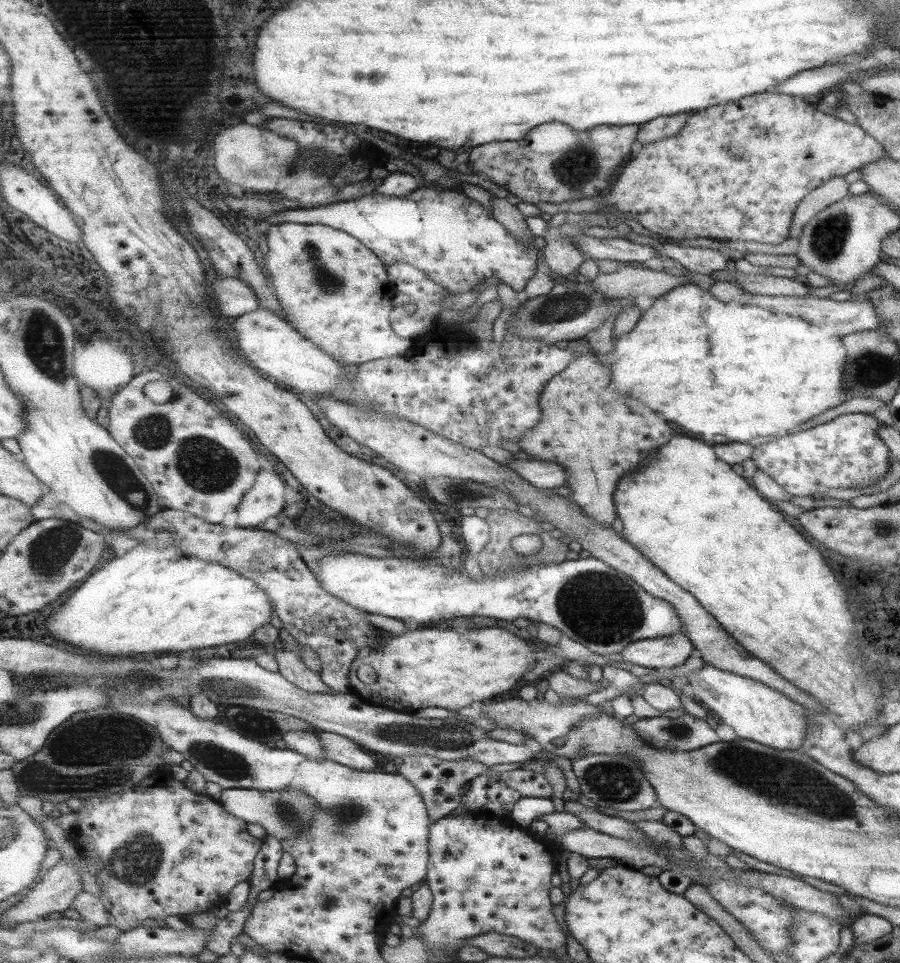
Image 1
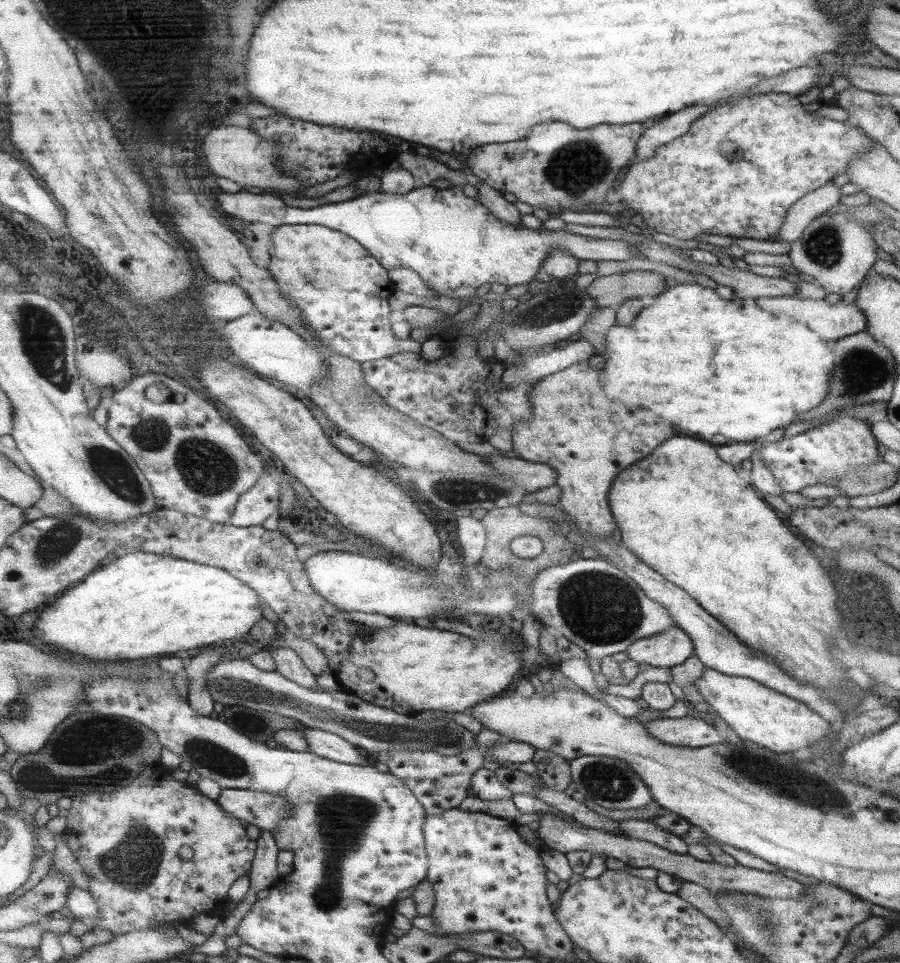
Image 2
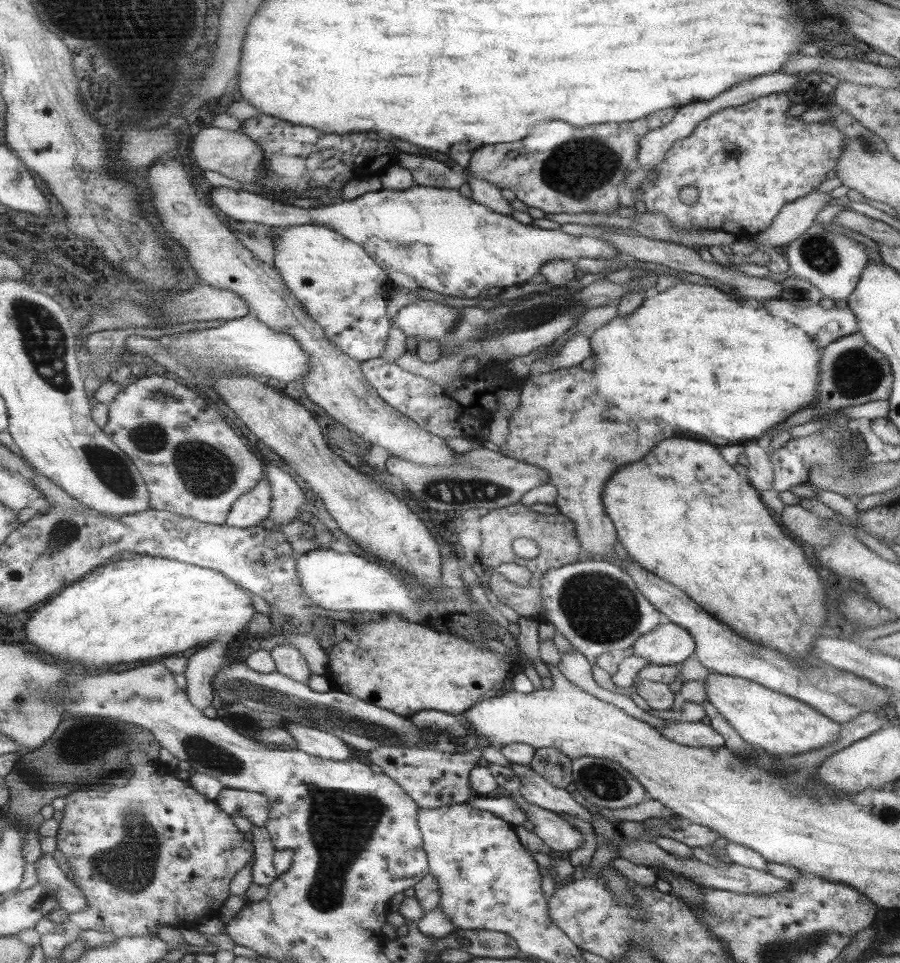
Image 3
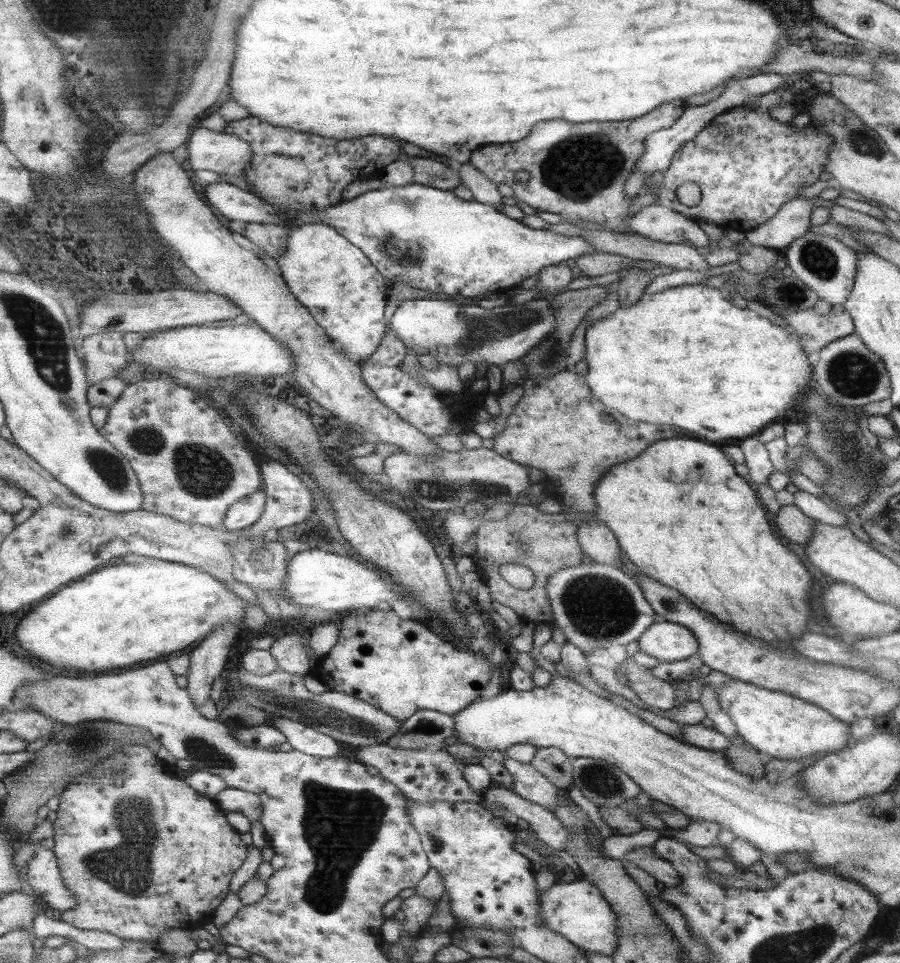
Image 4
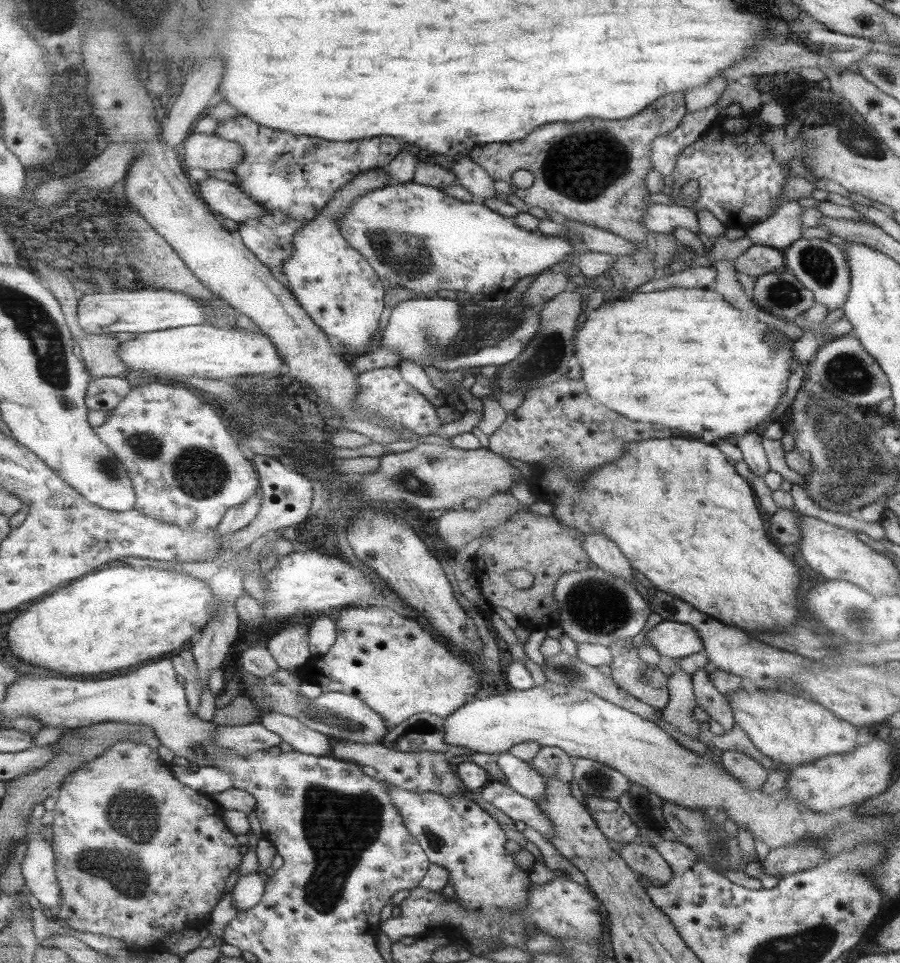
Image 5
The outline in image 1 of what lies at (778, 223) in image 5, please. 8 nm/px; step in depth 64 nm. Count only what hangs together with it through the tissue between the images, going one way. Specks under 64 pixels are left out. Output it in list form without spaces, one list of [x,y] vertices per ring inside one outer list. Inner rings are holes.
[[[831,177],[827,182],[809,191],[795,205],[795,210],[791,215],[791,222],[788,226],[788,237],[798,238],[801,236],[803,227],[820,210],[827,208],[830,204],[845,197],[848,184],[843,181],[843,177]]]

